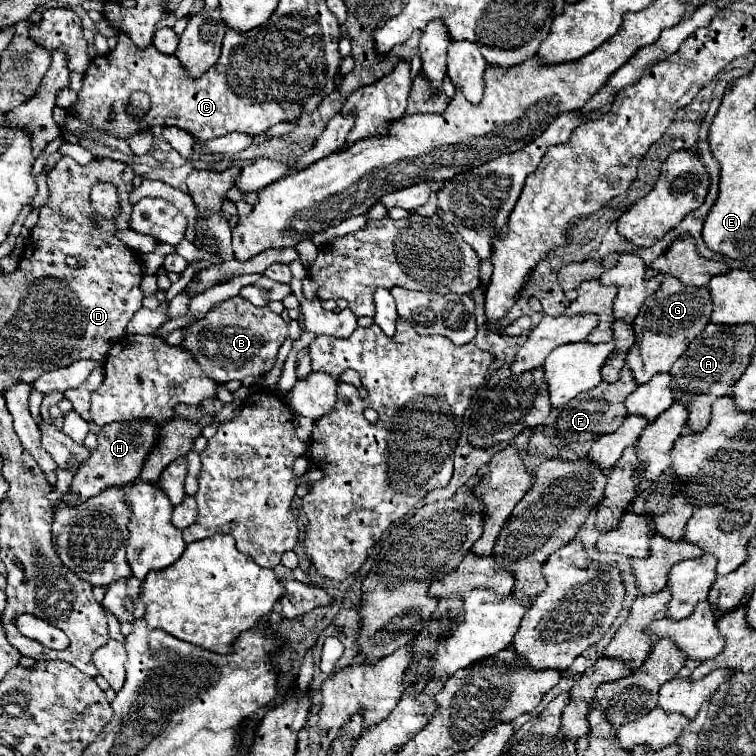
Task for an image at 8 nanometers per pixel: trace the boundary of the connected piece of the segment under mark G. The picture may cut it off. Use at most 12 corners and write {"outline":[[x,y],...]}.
{"outline":[[665,277],[633,321],[637,385],[667,373],[711,317],[711,295]]}

